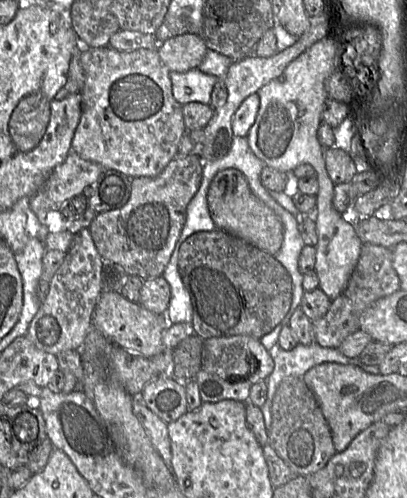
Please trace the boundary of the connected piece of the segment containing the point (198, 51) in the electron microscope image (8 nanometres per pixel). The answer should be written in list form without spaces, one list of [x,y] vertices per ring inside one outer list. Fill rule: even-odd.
[[[187,33],[158,44],[158,54],[170,72],[184,73],[198,68],[203,61],[207,46],[201,36]]]

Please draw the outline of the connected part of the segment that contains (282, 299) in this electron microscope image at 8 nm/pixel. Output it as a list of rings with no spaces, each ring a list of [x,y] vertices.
[[[221,229],[196,232],[186,238],[180,247],[178,267],[191,300],[194,334],[202,340],[237,335],[260,339],[272,332],[290,309],[292,280],[285,267],[274,256]]]

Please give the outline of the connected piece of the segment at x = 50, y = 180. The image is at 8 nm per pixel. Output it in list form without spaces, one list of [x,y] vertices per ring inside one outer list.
[[[70,152],[65,161],[56,166],[47,177],[42,187],[28,199],[27,206],[35,214],[40,224],[44,224],[50,211],[60,210],[71,198],[81,195],[86,186],[92,185],[101,176],[104,169],[92,161]]]

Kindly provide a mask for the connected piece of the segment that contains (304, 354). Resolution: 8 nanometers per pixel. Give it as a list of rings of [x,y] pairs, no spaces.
[[[314,341],[308,346],[298,343],[291,351],[285,351],[275,345],[269,353],[274,361],[274,369],[266,379],[267,399],[260,408],[267,434],[269,434],[272,424],[271,407],[273,397],[279,384],[286,377],[303,378],[308,370],[322,363],[351,364],[369,374],[380,374],[378,366],[363,364],[358,358],[348,358],[340,353],[338,349],[324,348]]]

